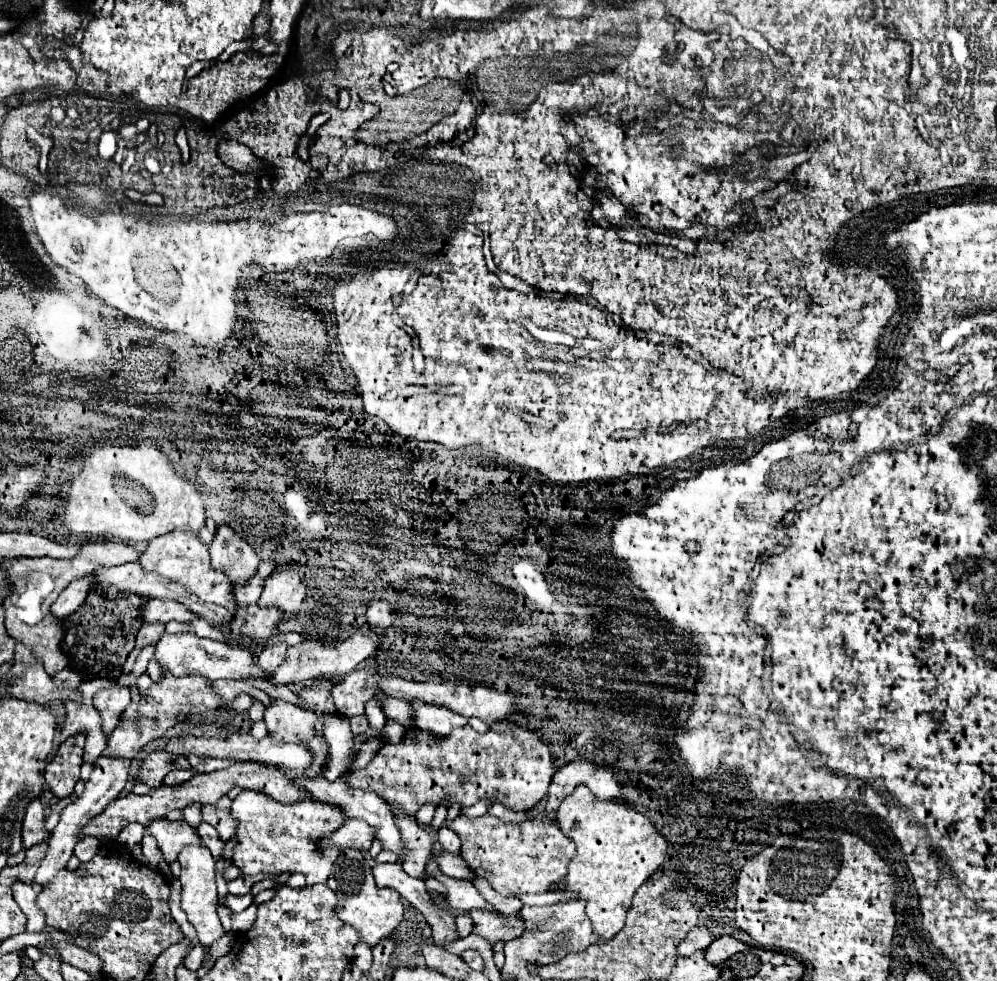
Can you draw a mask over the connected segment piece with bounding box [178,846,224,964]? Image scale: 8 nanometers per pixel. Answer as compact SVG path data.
M188 846L180 852L178 856L182 872L180 872L180 882L182 882L182 910L188 916L188 922L196 928L200 944L204 946L204 960L202 964L214 964L212 956L210 956L210 946L214 942L218 942L224 936L220 918L216 914L218 908L218 893L216 882L214 882L214 874L216 874L216 864L214 864L214 856L210 854L208 848L198 848L198 846Z

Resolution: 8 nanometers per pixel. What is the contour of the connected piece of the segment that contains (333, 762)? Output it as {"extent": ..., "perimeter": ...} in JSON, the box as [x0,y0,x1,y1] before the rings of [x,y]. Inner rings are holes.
{"extent":[322,712,354,782],"perimeter":[[[324,712],[322,722],[324,738],[328,738],[330,744],[330,762],[322,776],[328,778],[328,782],[334,782],[336,776],[340,776],[352,764],[350,758],[354,754],[354,736],[350,730],[348,716],[342,716],[338,712]]]}

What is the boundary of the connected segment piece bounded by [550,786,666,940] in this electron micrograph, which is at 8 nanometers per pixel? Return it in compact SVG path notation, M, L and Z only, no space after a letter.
M578 786L562 800L556 824L576 842L576 854L564 876L564 888L552 888L550 892L576 890L578 898L586 900L586 916L592 922L594 934L600 940L612 940L624 926L634 892L664 862L666 840L644 814L614 802L600 802L586 786Z

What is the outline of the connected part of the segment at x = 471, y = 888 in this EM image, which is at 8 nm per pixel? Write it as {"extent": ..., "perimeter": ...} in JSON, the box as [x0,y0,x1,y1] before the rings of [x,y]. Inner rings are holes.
{"extent":[426,856,494,912],"perimeter":[[[430,856],[428,864],[426,864],[426,874],[436,878],[444,888],[446,888],[446,902],[456,908],[456,910],[464,910],[470,912],[474,908],[482,908],[488,912],[494,912],[492,904],[484,900],[484,896],[480,894],[480,890],[470,882],[470,880],[460,880],[460,878],[452,878],[446,876],[440,866],[436,864],[434,856]]]}

